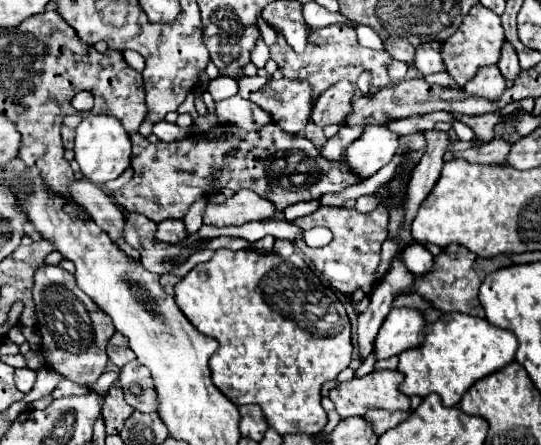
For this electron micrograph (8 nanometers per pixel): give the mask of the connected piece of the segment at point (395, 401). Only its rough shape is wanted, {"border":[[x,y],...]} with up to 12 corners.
{"border":[[375,370],[329,392],[341,418],[409,410],[399,370]]}

